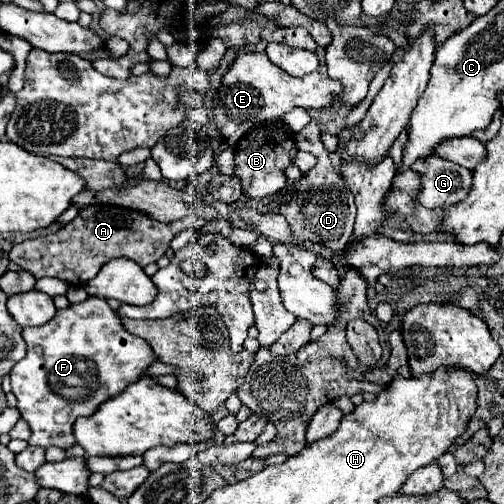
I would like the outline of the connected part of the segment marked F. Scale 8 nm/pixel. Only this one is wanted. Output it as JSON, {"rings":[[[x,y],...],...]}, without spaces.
{"rings":[[[88,298],[80,304],[56,310],[50,322],[24,328],[22,336],[28,344],[28,352],[10,372],[12,392],[18,398],[20,416],[32,430],[28,444],[42,448],[58,446],[66,450],[74,446],[74,420],[94,414],[104,400],[138,380],[146,366],[156,360],[148,342],[126,332],[120,324],[120,316],[102,298]]]}

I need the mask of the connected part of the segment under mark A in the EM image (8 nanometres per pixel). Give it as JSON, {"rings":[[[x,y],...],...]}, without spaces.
{"rings":[[[90,204],[84,206],[78,216],[60,230],[14,244],[10,250],[10,262],[18,264],[26,272],[32,272],[36,278],[54,276],[68,284],[86,284],[90,278],[94,278],[94,274],[98,274],[102,264],[118,256],[130,258],[142,268],[156,262],[164,256],[170,240],[178,232],[188,228],[198,230],[205,224],[204,219],[194,216],[186,216],[174,224],[158,224],[158,220],[142,216],[142,212],[130,212],[126,208],[112,208],[106,204]]]}

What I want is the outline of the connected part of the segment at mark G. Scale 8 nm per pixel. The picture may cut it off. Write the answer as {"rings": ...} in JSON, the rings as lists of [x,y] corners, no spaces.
{"rings":[[[440,156],[418,160],[412,166],[422,174],[418,204],[430,210],[444,210],[464,200],[472,188],[472,172]]]}

